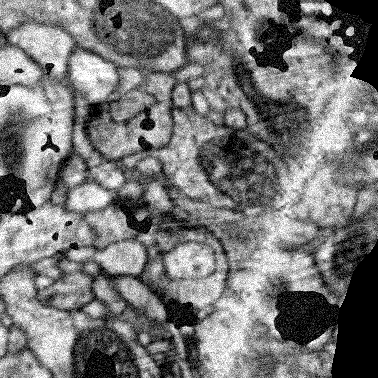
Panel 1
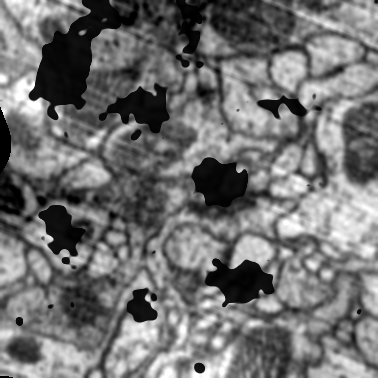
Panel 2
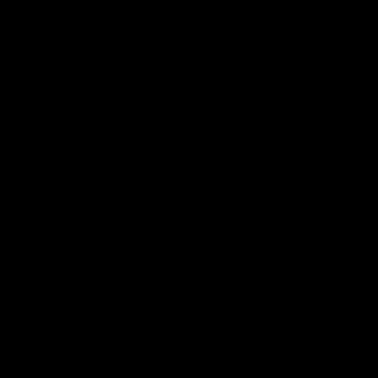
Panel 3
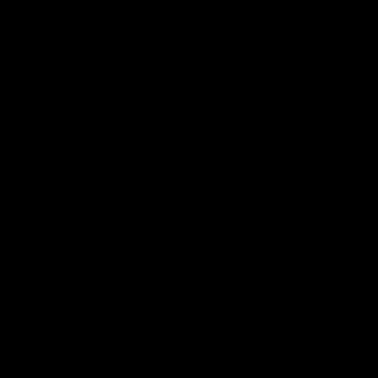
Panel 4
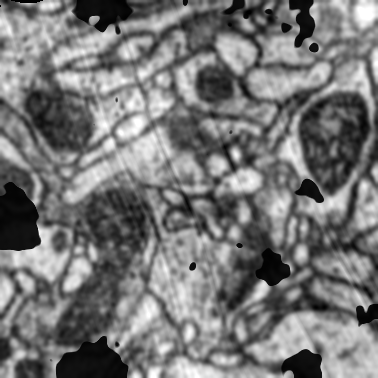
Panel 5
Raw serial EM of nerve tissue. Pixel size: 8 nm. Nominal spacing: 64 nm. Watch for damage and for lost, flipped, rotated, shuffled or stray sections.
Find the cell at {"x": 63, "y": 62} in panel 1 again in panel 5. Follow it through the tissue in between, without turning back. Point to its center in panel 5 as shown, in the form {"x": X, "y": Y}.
{"x": 276, "y": 49}

